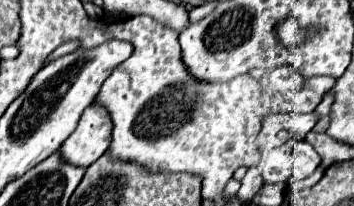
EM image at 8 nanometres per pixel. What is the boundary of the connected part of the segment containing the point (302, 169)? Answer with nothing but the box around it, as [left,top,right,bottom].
[290,141,320,181]

